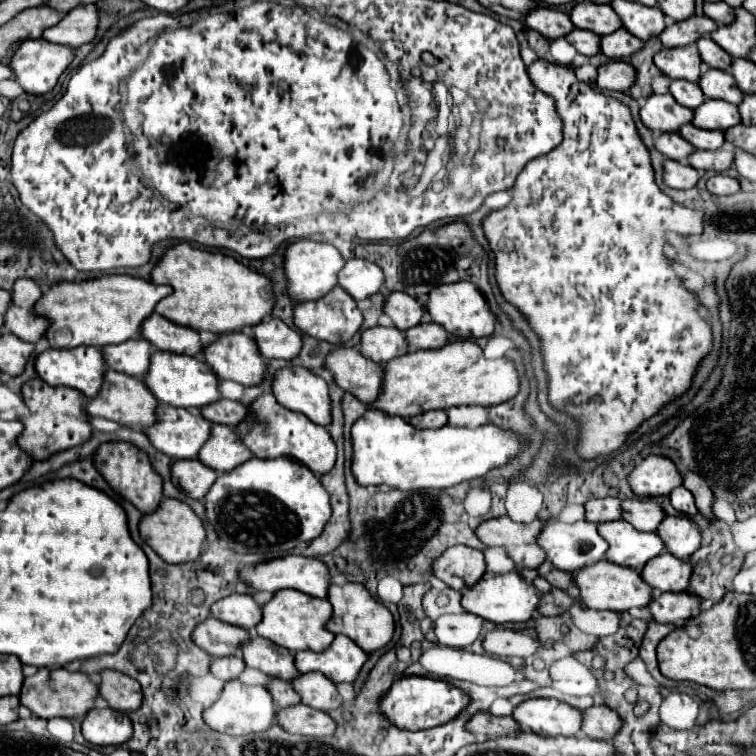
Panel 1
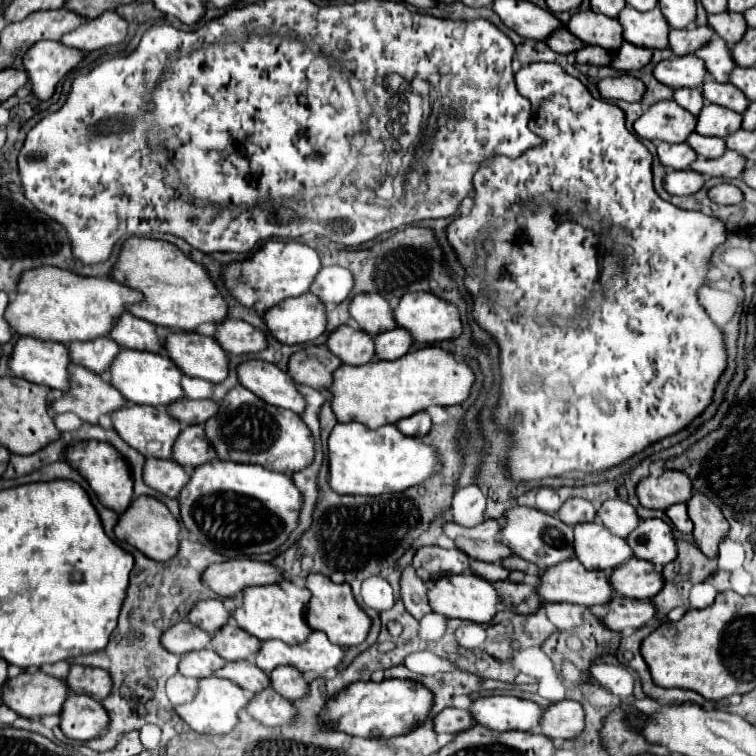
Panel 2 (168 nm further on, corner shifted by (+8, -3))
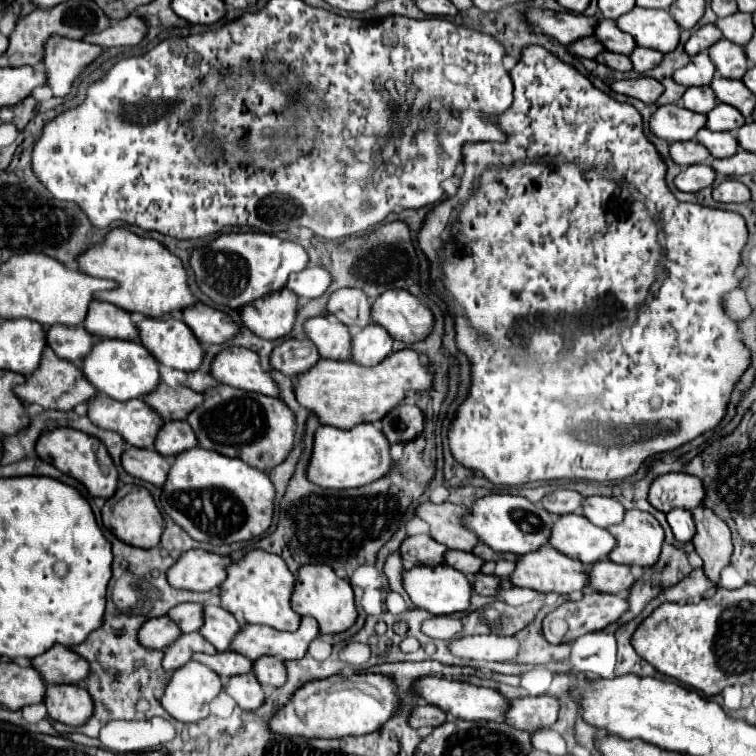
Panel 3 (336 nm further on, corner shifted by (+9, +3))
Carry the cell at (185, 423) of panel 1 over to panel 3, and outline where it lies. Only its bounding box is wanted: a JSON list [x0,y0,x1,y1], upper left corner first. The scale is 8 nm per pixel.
[87,394,165,450]

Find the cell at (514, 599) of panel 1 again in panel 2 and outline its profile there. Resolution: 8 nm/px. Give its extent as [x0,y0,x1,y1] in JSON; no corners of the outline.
[428,572,500,624]

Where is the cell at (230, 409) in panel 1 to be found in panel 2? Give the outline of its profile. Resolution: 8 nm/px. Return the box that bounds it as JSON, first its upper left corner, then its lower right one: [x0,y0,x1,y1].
[168,400,218,426]

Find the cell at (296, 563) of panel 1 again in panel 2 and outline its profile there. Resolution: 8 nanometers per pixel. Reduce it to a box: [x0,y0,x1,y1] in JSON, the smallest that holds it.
[202,558,280,598]

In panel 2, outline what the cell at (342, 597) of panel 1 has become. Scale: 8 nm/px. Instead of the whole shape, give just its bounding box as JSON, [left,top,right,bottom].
[306,574,372,648]

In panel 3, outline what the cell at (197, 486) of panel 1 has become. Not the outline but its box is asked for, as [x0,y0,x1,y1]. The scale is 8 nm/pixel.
[123,446,171,486]

